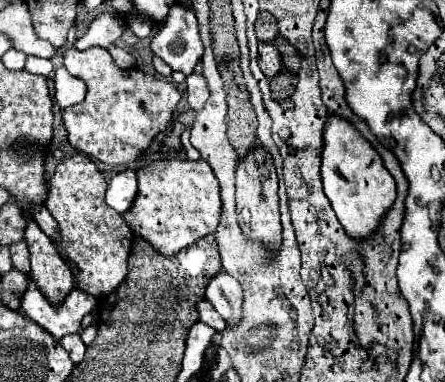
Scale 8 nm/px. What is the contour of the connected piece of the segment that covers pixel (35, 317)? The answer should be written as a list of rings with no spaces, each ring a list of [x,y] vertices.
[[[33,281],[31,287],[23,295],[21,301],[21,313],[43,327],[47,333],[51,333],[55,339],[61,339],[65,335],[77,333],[79,327],[88,327],[95,319],[91,309],[95,307],[95,299],[81,289],[71,291],[71,297],[67,297],[67,303],[59,305],[59,309],[51,307],[47,297],[39,293],[39,289]]]

